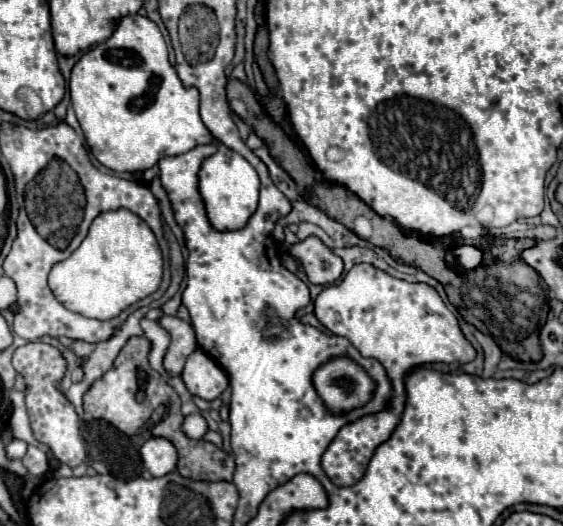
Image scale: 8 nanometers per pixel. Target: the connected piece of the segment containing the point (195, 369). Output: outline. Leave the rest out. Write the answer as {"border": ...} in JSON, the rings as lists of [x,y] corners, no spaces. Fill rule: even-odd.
{"border":[[[196,349],[182,371],[182,379],[188,387],[188,391],[196,397],[202,397],[204,401],[214,401],[222,397],[222,393],[228,387],[226,373],[200,349]]]}

